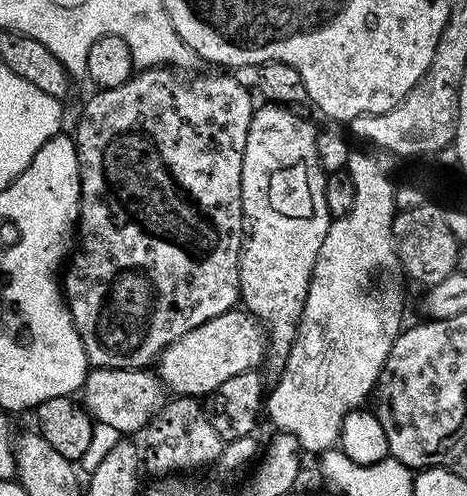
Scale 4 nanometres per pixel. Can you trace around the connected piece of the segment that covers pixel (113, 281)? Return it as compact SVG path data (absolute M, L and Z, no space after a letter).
M169 66L145 67L137 70L126 82L114 89L92 93L96 95L90 96L80 111L80 120L76 123L76 131L74 130L80 166L78 242L63 272L62 290L68 312L72 314L78 337L92 367L147 368L155 364L161 353L174 341L178 341L178 337L190 333L190 329L198 329L198 325L222 313L233 310L240 299L240 245L244 234L242 157L254 110L253 92L248 92L232 76L235 74L216 74L220 75L198 75L194 79L179 79L176 76L179 74Z

